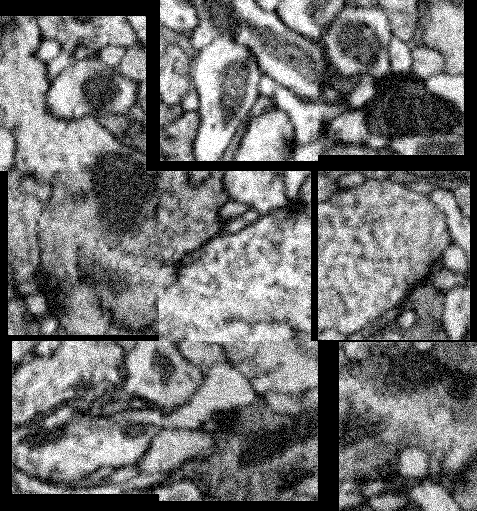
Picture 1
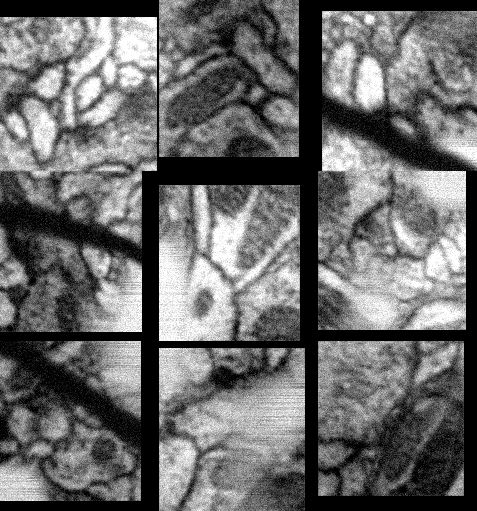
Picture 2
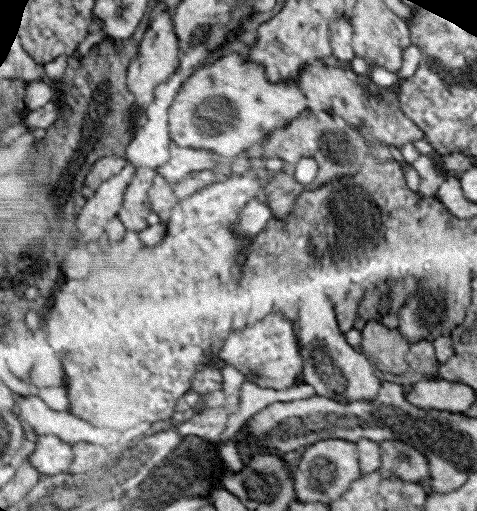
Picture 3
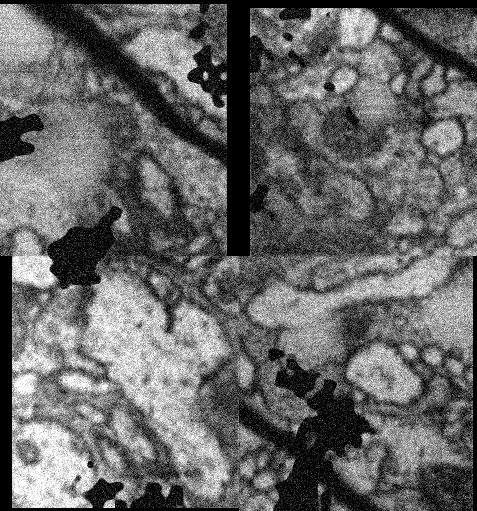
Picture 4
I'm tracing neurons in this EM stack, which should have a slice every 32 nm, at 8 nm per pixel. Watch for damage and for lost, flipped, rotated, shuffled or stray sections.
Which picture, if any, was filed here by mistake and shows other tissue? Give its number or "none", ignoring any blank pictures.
4

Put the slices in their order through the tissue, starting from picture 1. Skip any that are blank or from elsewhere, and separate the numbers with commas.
1, 3, 2

